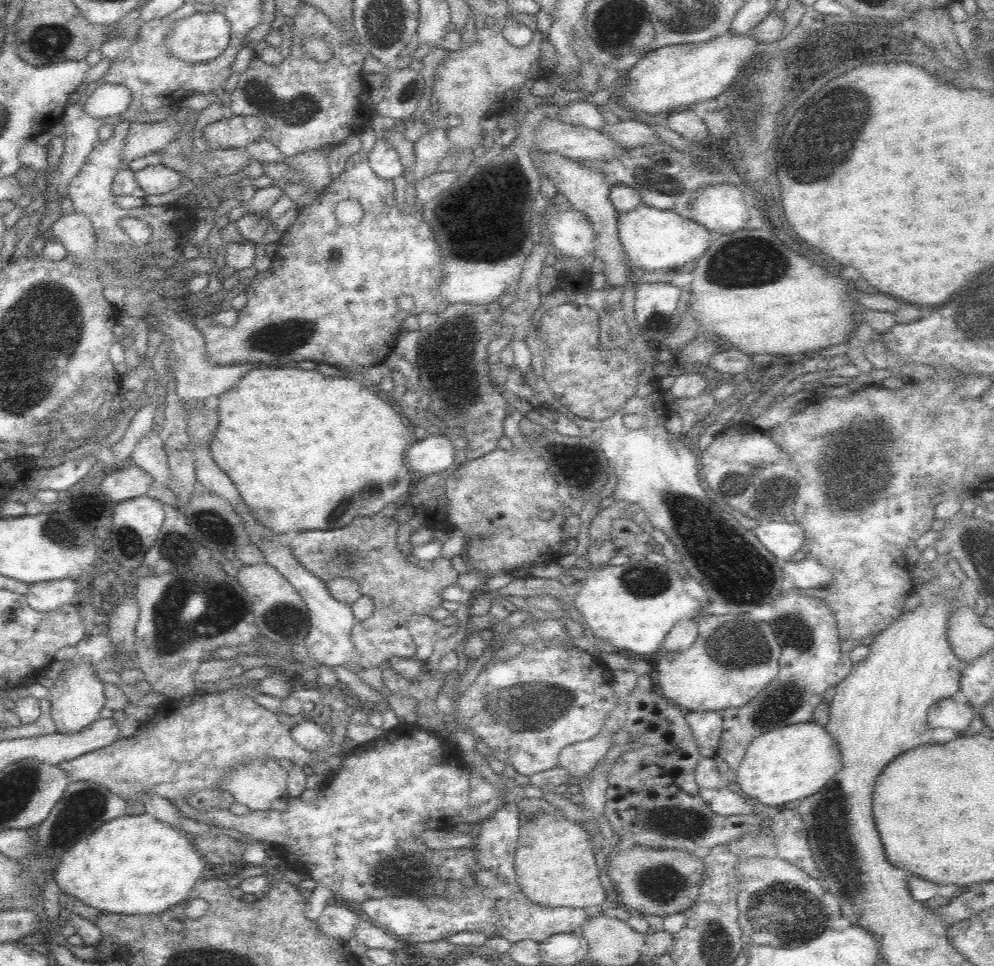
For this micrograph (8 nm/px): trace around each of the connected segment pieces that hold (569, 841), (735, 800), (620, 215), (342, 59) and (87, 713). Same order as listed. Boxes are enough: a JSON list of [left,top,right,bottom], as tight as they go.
[[514,796,607,909],[700,787,752,816],[610,184,714,270],[236,6,372,157],[47,654,104,733]]

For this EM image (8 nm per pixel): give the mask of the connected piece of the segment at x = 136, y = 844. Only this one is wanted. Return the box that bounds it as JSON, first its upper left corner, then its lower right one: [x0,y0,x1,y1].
[54,813,209,915]

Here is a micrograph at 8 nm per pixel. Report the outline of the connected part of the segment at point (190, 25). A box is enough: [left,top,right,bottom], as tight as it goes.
[166,11,231,62]

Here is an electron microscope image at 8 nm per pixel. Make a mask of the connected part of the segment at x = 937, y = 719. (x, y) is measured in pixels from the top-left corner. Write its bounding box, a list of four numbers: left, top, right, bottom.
[927,697,974,733]

